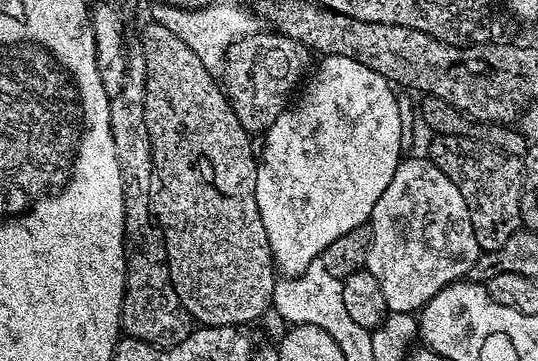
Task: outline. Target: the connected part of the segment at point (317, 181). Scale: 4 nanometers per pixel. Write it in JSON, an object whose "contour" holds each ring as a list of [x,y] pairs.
{"contour":[[[324,55],[318,60],[318,62],[319,64],[317,64],[316,67],[314,64],[309,78],[302,84],[301,90],[298,92],[298,95],[300,94],[299,100],[297,100],[296,103],[294,100],[290,106],[283,110],[283,112],[277,117],[277,121],[273,121],[273,125],[269,125],[269,129],[262,136],[263,151],[261,147],[261,158],[257,163],[257,189],[255,190],[257,193],[257,209],[261,209],[261,225],[265,225],[265,237],[269,237],[269,249],[271,250],[271,255],[275,259],[275,266],[284,276],[303,275],[305,269],[309,269],[309,265],[316,262],[316,260],[322,256],[323,251],[329,249],[329,245],[333,245],[333,241],[337,241],[337,237],[342,237],[344,233],[349,233],[349,229],[357,229],[358,227],[364,226],[364,224],[370,220],[371,214],[373,213],[373,205],[377,205],[377,201],[381,198],[381,193],[385,193],[385,188],[389,185],[389,181],[393,181],[393,173],[397,173],[397,165],[405,155],[404,151],[401,149],[401,113],[399,112],[399,95],[393,84],[391,84],[385,77],[381,77],[381,73],[373,73],[373,69],[369,69],[369,65],[361,65],[361,61],[353,61],[353,57]]]}

